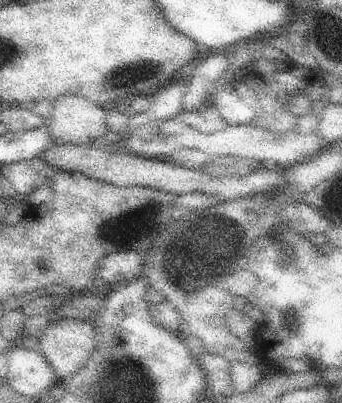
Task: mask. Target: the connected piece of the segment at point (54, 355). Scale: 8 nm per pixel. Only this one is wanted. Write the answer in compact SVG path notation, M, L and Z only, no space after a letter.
M60 314L52 317L50 326L46 329L44 336L41 338L42 356L46 358L48 364L52 366L59 383L66 378L82 372L90 360L90 356L96 352L98 346L97 329L93 322L80 320L74 317L68 317Z

